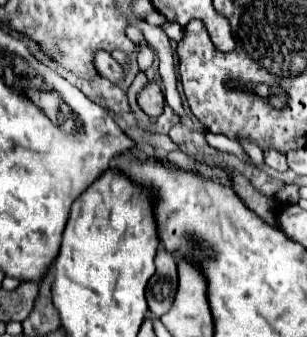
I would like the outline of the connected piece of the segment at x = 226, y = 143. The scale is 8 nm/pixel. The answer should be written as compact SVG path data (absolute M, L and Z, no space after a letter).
M201 129L201 135L207 139L207 143L209 143L211 147L217 147L217 149L221 149L221 151L233 153L233 155L237 155L239 159L243 159L245 163L249 163L249 157L243 153L243 149L239 147L239 143L237 143L237 141L233 141L233 139L229 139L229 137L225 137L225 135L211 133L211 131L207 131L207 129Z

